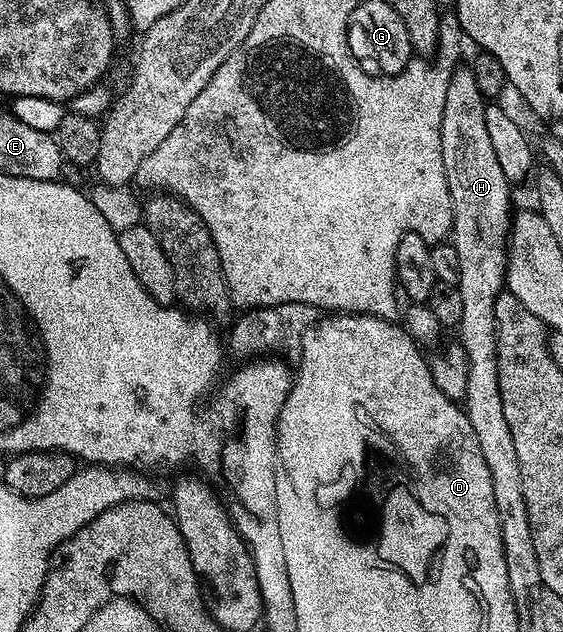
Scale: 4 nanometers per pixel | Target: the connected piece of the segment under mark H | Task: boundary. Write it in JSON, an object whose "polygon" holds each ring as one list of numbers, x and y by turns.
{"polygon":[[458,65,448,81,447,95,444,100,444,116,441,121,440,146,443,148,443,164,447,176,448,191,451,192,453,210,453,254,455,272,459,274,457,287,463,301,463,316,457,327,461,348,467,360,465,376,465,402,463,409,475,432,481,452,493,438,501,438,501,442,514,442,507,420,503,416,503,402,499,391,498,380,498,342,497,325,495,324,494,304,505,288,506,264,508,262,508,243,512,231,513,211,511,212,511,184,503,175,503,168,496,159,495,148,492,147,491,136,488,135,486,124,486,97,479,91,473,69,470,65]]}

